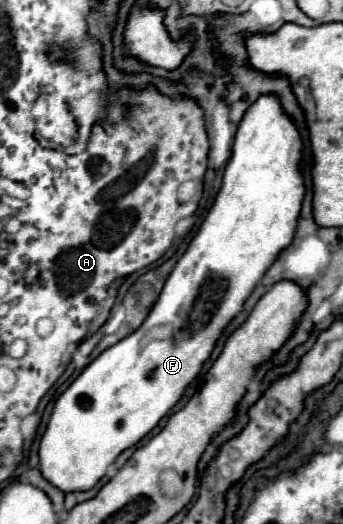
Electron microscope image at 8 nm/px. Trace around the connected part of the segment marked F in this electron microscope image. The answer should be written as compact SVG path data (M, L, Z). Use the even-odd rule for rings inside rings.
M261 94L257 102L249 106L237 128L233 154L209 214L191 240L187 252L169 274L163 292L145 322L133 334L101 352L57 398L39 444L39 470L49 484L65 494L91 490L105 476L105 470L115 462L115 458L149 434L183 398L187 386L199 376L205 360L211 356L223 330L241 312L245 300L261 282L269 266L293 242L305 198L301 156L301 134L293 120L285 114L279 96Z

